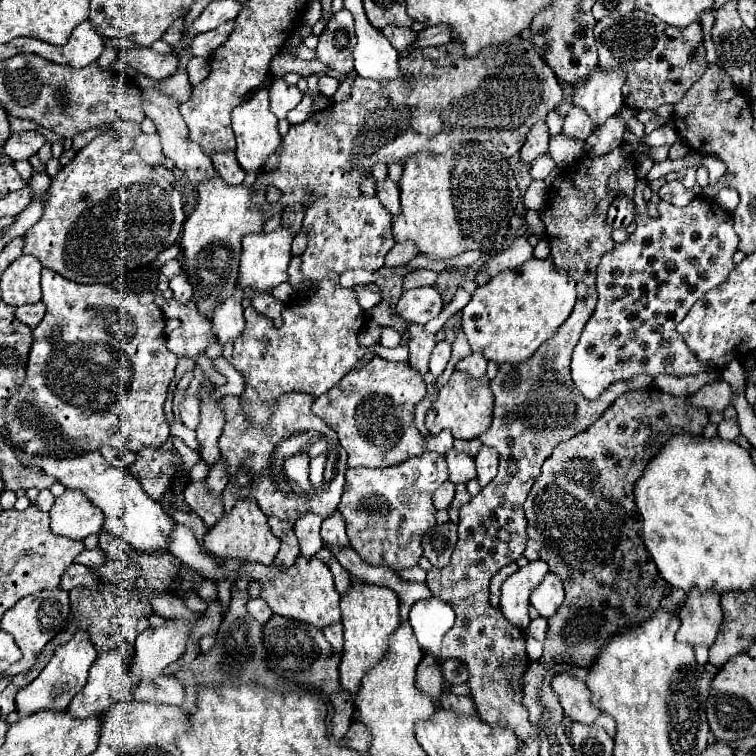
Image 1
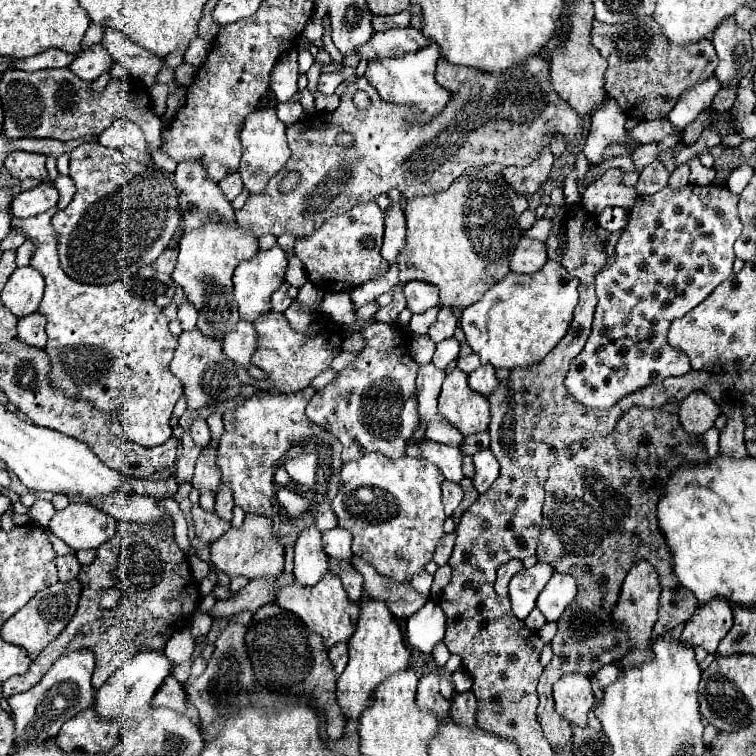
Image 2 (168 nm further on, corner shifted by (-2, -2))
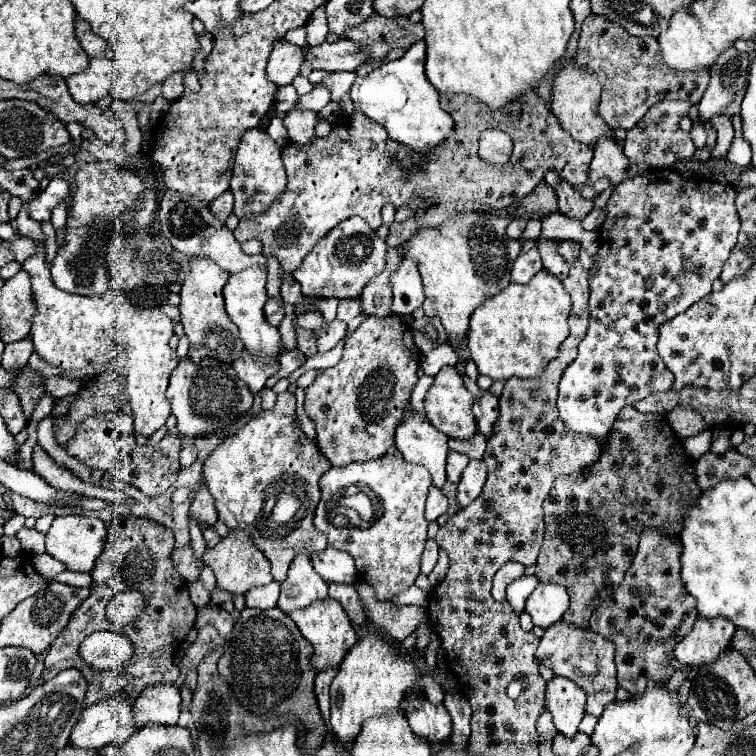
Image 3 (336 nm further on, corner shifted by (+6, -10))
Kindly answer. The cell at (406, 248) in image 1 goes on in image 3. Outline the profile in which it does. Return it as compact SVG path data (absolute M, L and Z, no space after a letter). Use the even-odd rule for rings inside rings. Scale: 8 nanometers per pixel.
M344 299L342 303L340 303L340 307L338 307L338 319L340 321L350 321L350 319L354 319L356 315L360 315L360 301L358 299Z

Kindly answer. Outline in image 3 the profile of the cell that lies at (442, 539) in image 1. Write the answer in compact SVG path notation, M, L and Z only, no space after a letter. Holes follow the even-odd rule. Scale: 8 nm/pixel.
M428 539L426 541L426 549L422 553L422 569L420 569L420 573L428 575L434 569L436 561L438 561L438 543L432 541L432 539Z

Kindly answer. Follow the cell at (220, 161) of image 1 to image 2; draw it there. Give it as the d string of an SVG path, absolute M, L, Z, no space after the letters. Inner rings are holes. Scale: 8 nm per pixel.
M232 173L232 175L228 175L226 179L222 179L220 183L220 189L224 191L224 195L226 195L226 199L228 201L234 201L234 197L242 191L242 179L240 179L240 175L238 173Z

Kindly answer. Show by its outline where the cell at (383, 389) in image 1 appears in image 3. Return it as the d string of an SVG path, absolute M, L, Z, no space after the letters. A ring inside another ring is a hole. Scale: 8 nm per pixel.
M398 315L382 319L364 319L360 327L346 339L344 353L338 365L322 369L314 383L306 387L304 409L316 425L318 449L330 459L332 465L348 465L354 461L368 461L384 455L394 445L394 431L402 423L404 407L410 403L410 393L418 381L421 353L418 351L412 329L402 323Z

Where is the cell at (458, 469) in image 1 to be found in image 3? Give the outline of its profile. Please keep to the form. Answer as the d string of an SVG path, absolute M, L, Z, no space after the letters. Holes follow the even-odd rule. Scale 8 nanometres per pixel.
M410 405L404 409L404 419L396 429L396 447L408 463L426 467L432 475L432 483L442 489L446 483L448 435L432 427L430 421Z

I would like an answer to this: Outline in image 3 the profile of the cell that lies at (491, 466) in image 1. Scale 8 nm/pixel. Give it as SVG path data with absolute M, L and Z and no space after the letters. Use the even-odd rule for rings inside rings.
M470 461L468 467L462 473L462 479L458 483L458 503L460 507L466 507L472 503L480 493L486 483L486 463L484 461Z

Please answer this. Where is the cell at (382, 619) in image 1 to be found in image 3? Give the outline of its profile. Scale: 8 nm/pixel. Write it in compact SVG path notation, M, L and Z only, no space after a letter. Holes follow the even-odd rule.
M376 633L362 637L344 657L330 687L330 727L334 735L344 743L354 741L366 719L398 713L402 699L412 691L418 679L418 667L412 661L396 655L394 647L386 639Z

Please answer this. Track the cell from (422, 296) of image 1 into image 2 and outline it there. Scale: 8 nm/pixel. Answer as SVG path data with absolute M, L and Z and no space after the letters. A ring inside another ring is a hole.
M408 281L402 289L406 301L408 301L408 309L412 313L424 313L432 307L440 307L440 299L438 299L438 289L432 287L430 283L420 283L420 281Z

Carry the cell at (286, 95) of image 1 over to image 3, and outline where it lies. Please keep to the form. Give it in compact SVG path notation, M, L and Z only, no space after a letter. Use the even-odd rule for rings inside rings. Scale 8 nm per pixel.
M278 39L268 59L268 69L266 69L268 79L272 79L278 87L288 85L298 75L302 63L304 63L302 47L292 45L286 39Z

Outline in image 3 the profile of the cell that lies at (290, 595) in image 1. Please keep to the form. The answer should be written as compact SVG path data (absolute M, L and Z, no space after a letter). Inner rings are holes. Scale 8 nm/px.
M322 599L316 601L300 611L292 611L290 617L294 619L294 623L300 627L300 633L312 643L314 647L314 655L312 655L312 667L316 667L316 671L324 671L324 669L338 669L344 655L350 651L350 647L356 643L356 631L352 629L352 623L346 615L346 611L340 607L340 603L336 603L334 599Z

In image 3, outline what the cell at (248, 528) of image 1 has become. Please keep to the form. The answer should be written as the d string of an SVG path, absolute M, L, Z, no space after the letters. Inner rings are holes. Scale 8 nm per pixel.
M242 531L230 533L220 543L212 549L206 549L204 553L204 563L214 571L216 577L216 587L228 593L246 593L254 587L262 587L272 581L270 575L270 561L262 555L262 551L250 541L250 537Z

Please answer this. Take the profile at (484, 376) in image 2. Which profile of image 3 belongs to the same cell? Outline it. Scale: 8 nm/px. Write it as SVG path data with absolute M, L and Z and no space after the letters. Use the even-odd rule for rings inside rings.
M486 391L480 399L474 401L472 409L474 409L478 433L482 433L484 437L490 437L492 429L494 429L494 423L500 415L498 413L498 397L494 397L490 391Z

